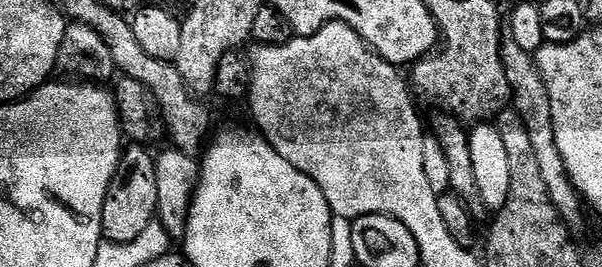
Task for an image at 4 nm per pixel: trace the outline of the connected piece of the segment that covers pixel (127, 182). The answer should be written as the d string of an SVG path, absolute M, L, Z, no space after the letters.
M131 145L123 152L115 170L113 181L107 190L105 205L101 213L103 237L108 243L128 243L137 241L151 223L156 222L159 206L157 205L157 169L156 156L150 155L143 145Z

